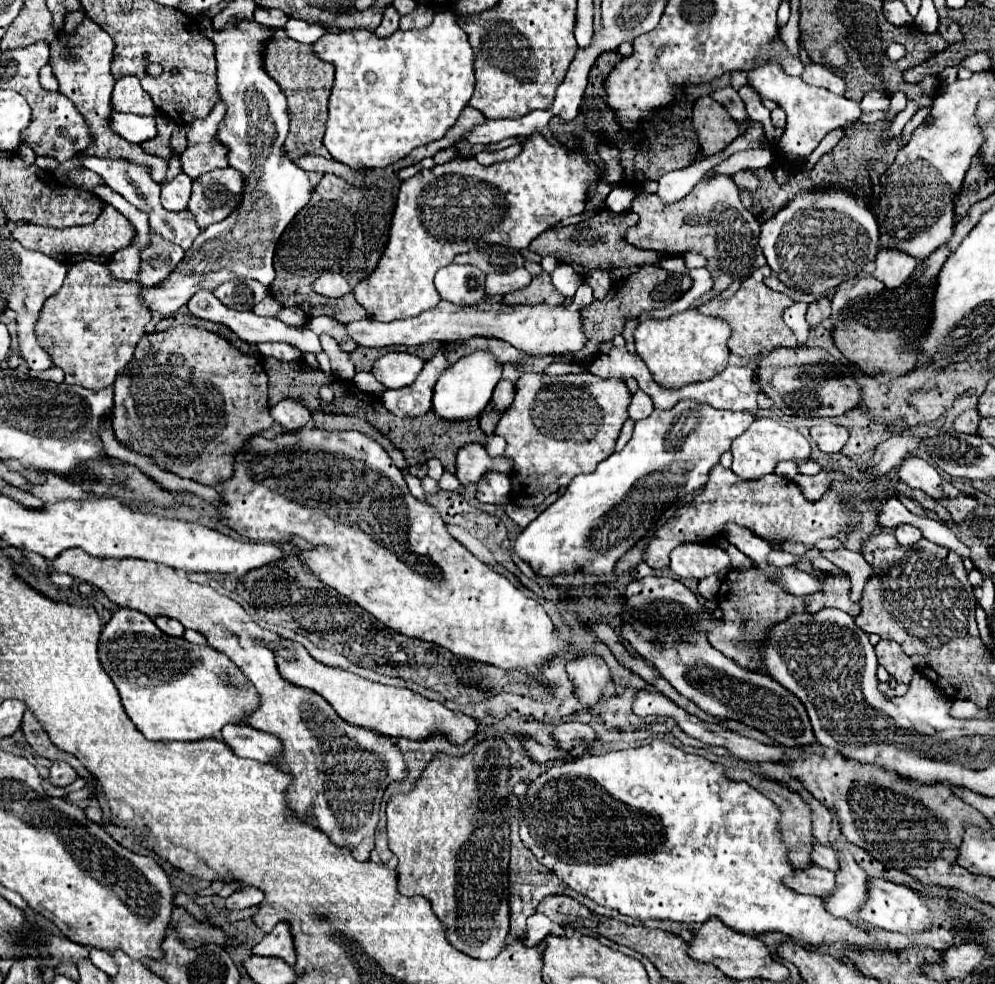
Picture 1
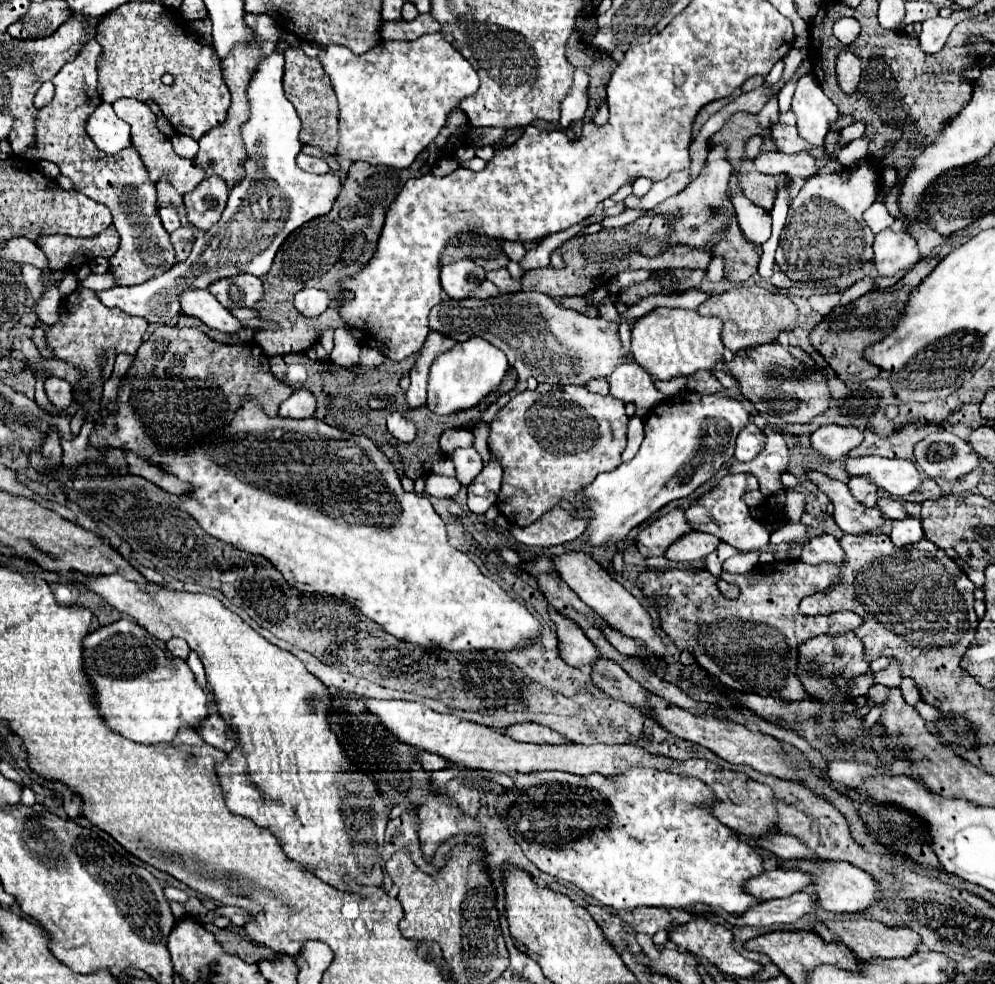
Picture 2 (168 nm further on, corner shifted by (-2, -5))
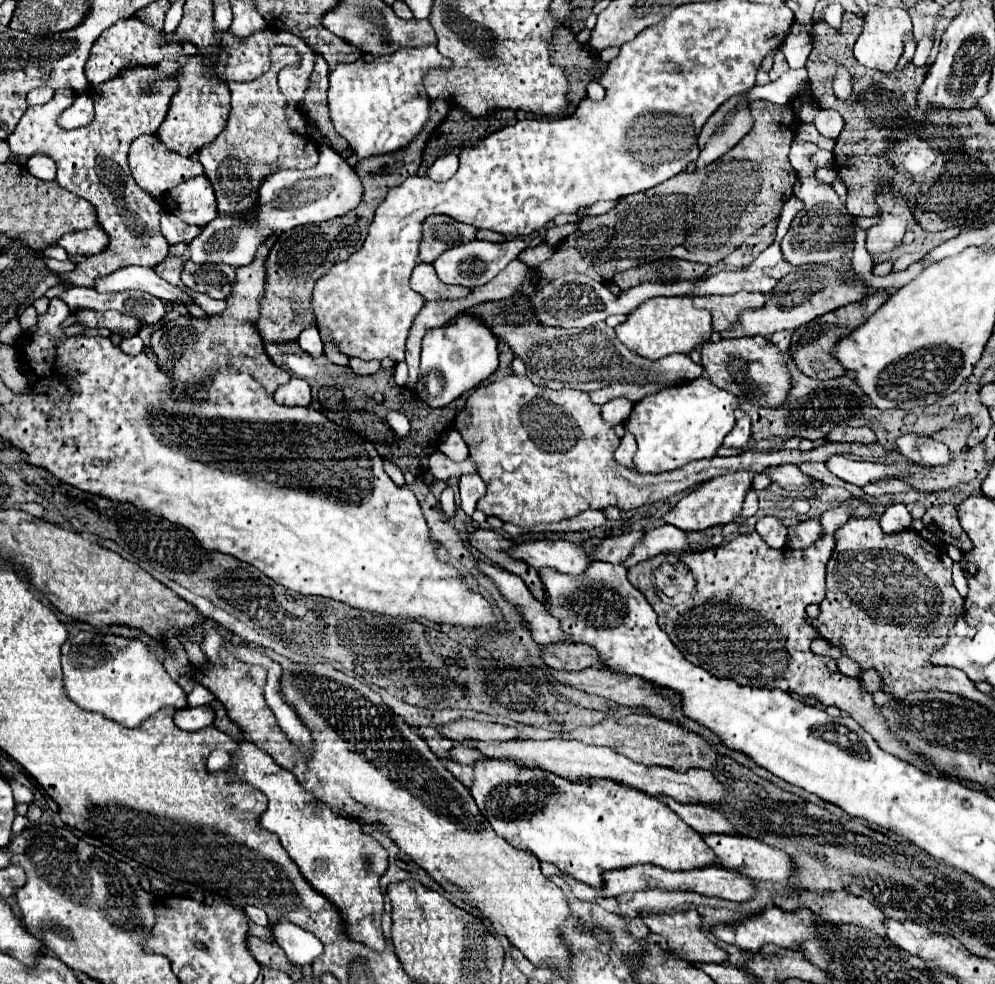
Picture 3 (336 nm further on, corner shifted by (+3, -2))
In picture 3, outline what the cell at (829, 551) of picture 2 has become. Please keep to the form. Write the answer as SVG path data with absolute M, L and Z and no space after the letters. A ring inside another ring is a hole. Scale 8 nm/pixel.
M809 519L809 521L803 521L795 527L789 529L789 537L791 537L791 549L797 549L797 551L803 551L811 545L817 543L817 539L823 537L823 527L817 519Z

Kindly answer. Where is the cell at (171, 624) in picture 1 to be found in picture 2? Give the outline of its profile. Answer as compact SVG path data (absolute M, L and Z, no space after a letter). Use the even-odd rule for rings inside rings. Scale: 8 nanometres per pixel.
M168 640L166 642L166 646L168 646L168 650L172 650L172 656L176 656L176 658L182 658L182 660L188 660L188 654L190 654L190 648L188 648L188 644L184 642L184 640Z

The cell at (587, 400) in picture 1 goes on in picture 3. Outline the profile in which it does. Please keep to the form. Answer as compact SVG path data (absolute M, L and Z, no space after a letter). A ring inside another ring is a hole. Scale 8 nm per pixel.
M505 377L499 381L485 385L479 385L471 397L467 399L465 409L471 415L471 425L461 429L469 453L477 465L477 473L487 483L487 493L479 499L477 509L485 515L499 517L501 521L519 525L519 527L533 527L539 523L557 523L563 519L571 519L587 509L603 509L607 505L617 505L621 511L637 509L641 505L667 499L671 495L677 495L693 485L705 483L709 479L737 473L737 471L749 471L749 473L763 473L767 467L777 467L783 463L803 463L803 461L827 461L829 457L843 453L853 457L869 457L879 455L883 449L879 445L861 445L861 443L823 443L811 451L743 451L739 455L731 457L715 457L707 461L695 461L685 465L683 469L675 469L671 473L659 473L659 475L639 475L633 469L627 469L619 465L613 457L615 449L619 447L619 437L613 431L613 427L601 417L601 405L591 403L589 393L575 391L575 389L545 389L533 385L527 377Z

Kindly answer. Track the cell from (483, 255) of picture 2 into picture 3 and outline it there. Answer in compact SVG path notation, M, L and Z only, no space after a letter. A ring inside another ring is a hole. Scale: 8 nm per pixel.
M445 215L427 217L423 227L425 231L423 231L423 241L419 249L419 259L423 263L433 263L433 259L437 259L439 253L469 241L475 241L475 235L477 235L475 227L467 223L459 223Z

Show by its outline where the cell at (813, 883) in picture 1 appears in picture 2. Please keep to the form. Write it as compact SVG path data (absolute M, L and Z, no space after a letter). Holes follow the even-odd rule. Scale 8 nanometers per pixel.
M774 868L774 870L764 870L762 874L750 878L744 884L744 890L750 896L766 902L766 900L774 900L774 898L786 898L794 892L802 892L810 884L812 882L810 882L808 874L804 874L800 870Z

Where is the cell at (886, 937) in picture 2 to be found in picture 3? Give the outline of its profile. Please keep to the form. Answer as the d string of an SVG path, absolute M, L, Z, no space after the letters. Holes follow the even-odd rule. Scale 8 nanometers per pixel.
M801 891L801 905L833 925L855 925L865 931L875 931L881 937L887 935L887 929L883 927L883 919L887 917L863 897L845 891L819 897L817 893Z

